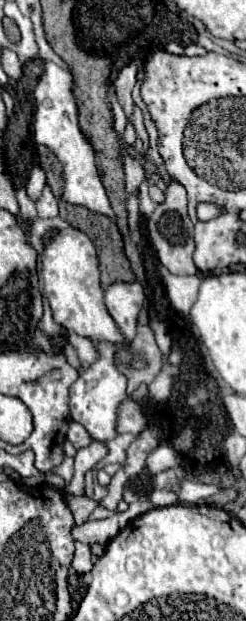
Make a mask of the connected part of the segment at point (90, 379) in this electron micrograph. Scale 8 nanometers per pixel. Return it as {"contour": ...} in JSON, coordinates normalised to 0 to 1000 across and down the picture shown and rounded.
{"contour":[[[394,554],[394,567],[402,567],[402,580],[386,586],[370,586],[370,593],[354,599],[329,599],[329,605],[289,622],[280,657],[289,657],[289,673],[305,680],[321,680],[329,686],[346,686],[346,692],[378,702],[378,709],[427,712],[427,709],[451,709],[476,702],[476,696],[467,696],[476,654],[500,647],[500,641],[516,641],[516,634],[508,634],[516,612],[467,593],[467,583],[476,583],[467,557]]]}

